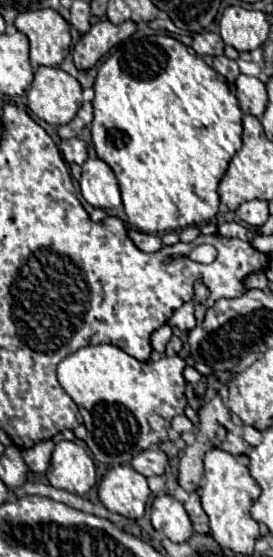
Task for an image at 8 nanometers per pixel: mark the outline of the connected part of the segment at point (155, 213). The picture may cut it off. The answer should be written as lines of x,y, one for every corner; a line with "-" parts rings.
151,35
151,37
131,37
123,43
119,43
111,55
103,61
103,65
97,71
97,79
95,79
95,99
92,101
93,113
95,119
91,123
92,144
95,145
97,157
101,161
105,161
121,187
121,197
123,197
123,205
125,205
125,213
127,213
127,221
135,227
139,227
143,233
163,233
163,231
175,231
175,229
183,229
187,225
199,225
203,221
209,221
217,215
219,211
219,195
217,195
217,185
221,181
221,177
227,171
227,165
231,161
231,157
241,149
241,133
243,133
243,125
241,125
241,109
237,103
237,97
229,91
225,79
213,69
209,67
201,57
197,57
195,53
189,51
189,47
185,47
183,43
179,43
177,39
169,37
169,35

